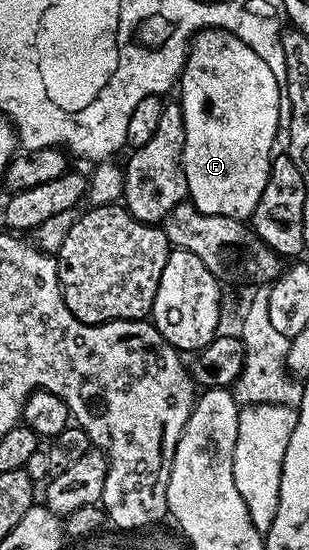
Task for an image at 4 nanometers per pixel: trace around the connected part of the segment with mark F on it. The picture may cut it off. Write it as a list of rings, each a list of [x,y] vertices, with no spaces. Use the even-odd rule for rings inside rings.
[[[206,28],[190,42],[190,52],[186,56],[186,64],[182,67],[180,77],[181,88],[182,97],[180,97],[180,103],[184,114],[184,134],[186,135],[186,145],[182,151],[182,169],[186,175],[186,190],[189,202],[194,204],[196,210],[208,215],[228,215],[239,218],[253,217],[256,202],[260,202],[260,194],[270,177],[270,161],[276,152],[274,139],[278,136],[278,115],[281,112],[283,115],[284,112],[284,92],[276,82],[276,74],[272,74],[272,70],[268,70],[268,62],[264,62],[264,58],[260,58],[260,54],[256,54],[256,50],[249,48],[243,40],[234,36],[231,32]]]

